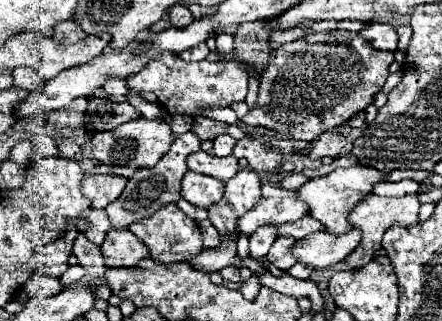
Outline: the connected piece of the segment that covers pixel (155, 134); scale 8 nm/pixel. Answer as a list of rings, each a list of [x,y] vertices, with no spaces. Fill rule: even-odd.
[[[134,119],[130,123],[124,123],[112,131],[102,131],[102,133],[96,133],[94,139],[92,139],[92,153],[94,157],[112,167],[112,173],[114,175],[120,175],[120,177],[126,177],[130,179],[138,169],[144,169],[144,167],[154,167],[162,155],[170,149],[172,145],[172,133],[170,133],[170,125],[164,121],[164,119]]]

